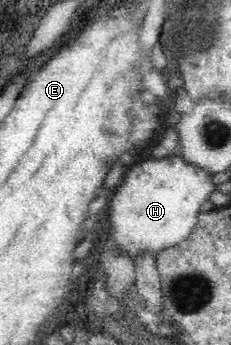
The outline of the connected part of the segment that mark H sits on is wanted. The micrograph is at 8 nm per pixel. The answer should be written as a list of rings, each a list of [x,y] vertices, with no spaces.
[[[179,156],[143,160],[127,172],[123,186],[113,196],[111,210],[109,210],[112,234],[108,240],[111,240],[113,247],[121,255],[127,255],[133,261],[133,266],[139,257],[145,255],[151,255],[155,259],[161,251],[178,245],[193,232],[193,227],[197,224],[197,216],[200,213],[199,208],[213,191],[211,175],[207,175],[203,169],[189,165]]]

